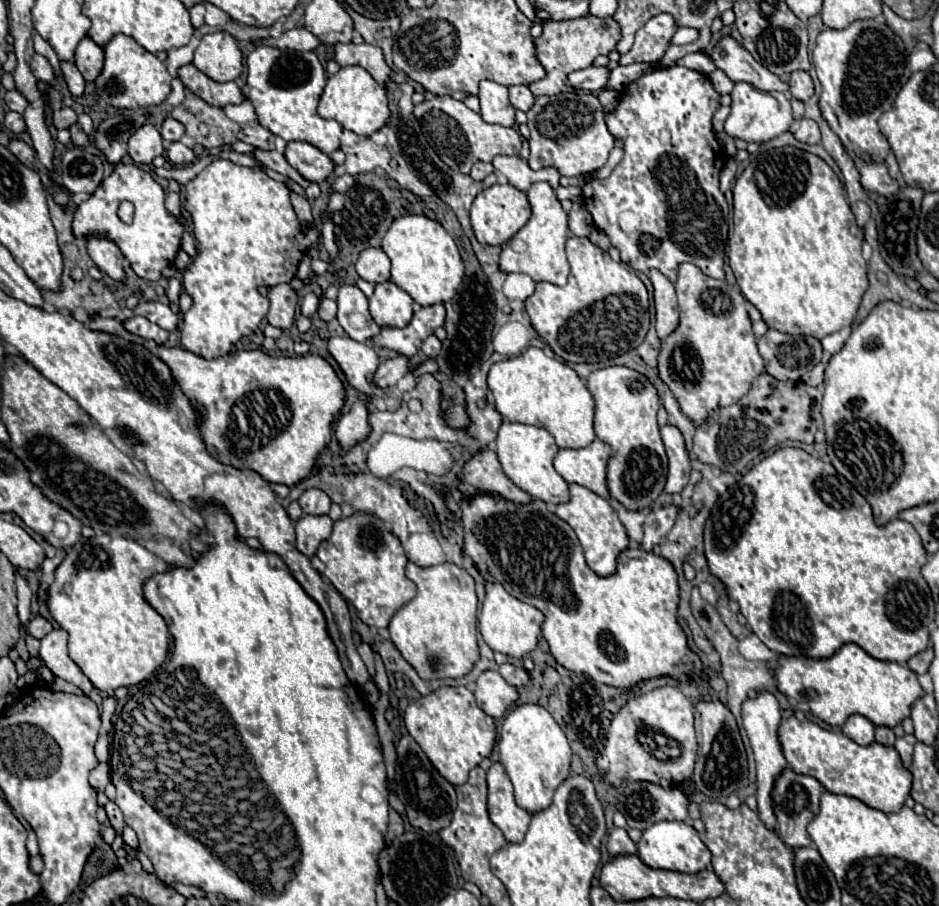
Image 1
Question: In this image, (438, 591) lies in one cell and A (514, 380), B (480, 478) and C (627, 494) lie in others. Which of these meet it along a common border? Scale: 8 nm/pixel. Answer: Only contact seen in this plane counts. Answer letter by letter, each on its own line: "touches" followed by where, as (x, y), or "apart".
A: apart
B: apart
C: apart

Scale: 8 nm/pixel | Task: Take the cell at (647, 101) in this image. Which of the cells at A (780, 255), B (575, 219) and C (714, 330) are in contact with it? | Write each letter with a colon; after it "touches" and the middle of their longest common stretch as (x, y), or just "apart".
A: touches (727, 240)
B: touches (589, 213)
C: touches (700, 270)

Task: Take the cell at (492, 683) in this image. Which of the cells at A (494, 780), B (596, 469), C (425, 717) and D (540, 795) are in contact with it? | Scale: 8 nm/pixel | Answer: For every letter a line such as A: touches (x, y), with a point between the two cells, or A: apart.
A: apart
B: apart
C: touches (482, 709)
D: touches (508, 711)

